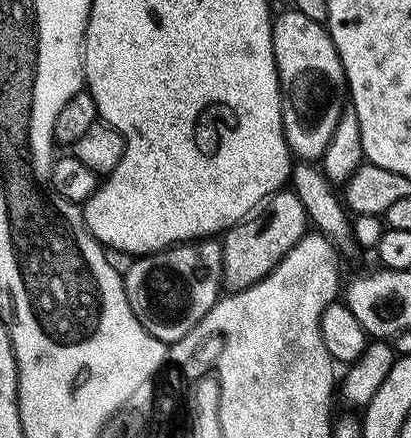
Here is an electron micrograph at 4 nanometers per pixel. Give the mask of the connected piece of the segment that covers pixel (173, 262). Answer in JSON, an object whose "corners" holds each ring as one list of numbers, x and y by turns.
{"corners":[[202,239,178,243,156,253,138,256,123,280,129,306,141,326,160,341,182,341,222,296,221,241]]}

